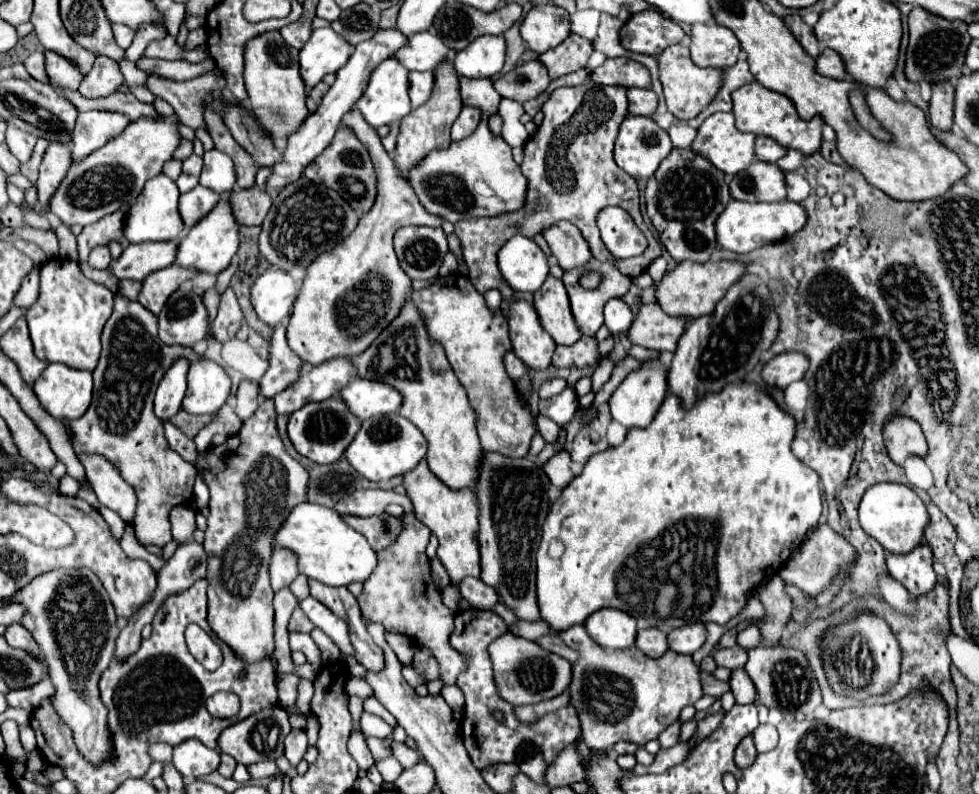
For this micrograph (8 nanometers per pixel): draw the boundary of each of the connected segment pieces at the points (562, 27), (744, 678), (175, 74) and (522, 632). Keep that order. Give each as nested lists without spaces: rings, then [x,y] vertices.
[[[556,5],[532,7],[520,25],[520,35],[536,55],[560,45],[570,33],[568,11]]]
[[[734,669],[734,671],[732,671],[730,685],[732,685],[732,691],[734,691],[736,697],[742,697],[742,695],[744,695],[744,705],[754,701],[754,697],[756,697],[756,689],[754,689],[752,679],[748,677],[748,673],[746,673],[744,669]]]
[[[142,57],[138,61],[138,67],[142,71],[158,71],[160,75],[164,77],[172,77],[176,81],[184,81],[184,79],[192,79],[192,77],[198,77],[200,73],[204,71],[210,71],[214,67],[214,61],[212,57],[206,57],[202,63],[194,65],[194,63],[188,63],[188,61],[164,61],[164,59],[148,59],[148,57]]]
[[[519,620],[516,625],[509,626],[508,630],[516,636],[533,641],[550,632],[549,625],[543,620],[537,622]]]

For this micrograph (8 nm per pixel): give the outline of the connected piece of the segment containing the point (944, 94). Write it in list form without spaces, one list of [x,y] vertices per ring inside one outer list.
[[[950,81],[932,85],[930,123],[936,129],[944,131],[944,133],[950,133],[954,129],[954,123],[952,123],[952,105],[954,105],[954,87],[950,85]]]

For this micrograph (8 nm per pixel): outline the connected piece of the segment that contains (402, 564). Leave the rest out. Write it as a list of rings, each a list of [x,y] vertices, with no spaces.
[[[404,513],[400,517],[404,529],[400,537],[384,551],[378,551],[378,565],[372,571],[372,577],[364,583],[364,589],[358,597],[362,615],[380,621],[388,633],[400,633],[412,639],[416,645],[430,649],[440,667],[440,679],[444,685],[454,685],[458,675],[466,669],[466,655],[452,649],[448,637],[454,625],[454,611],[442,603],[440,589],[430,577],[430,559],[426,555],[426,545],[430,539],[430,529],[424,527],[414,513]]]

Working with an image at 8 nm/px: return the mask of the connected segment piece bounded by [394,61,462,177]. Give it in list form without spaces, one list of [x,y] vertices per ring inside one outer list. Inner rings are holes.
[[[452,61],[448,65],[440,65],[440,69],[434,69],[436,73],[436,85],[432,89],[430,101],[424,105],[412,109],[408,117],[400,121],[400,133],[396,143],[396,167],[404,177],[408,177],[408,169],[414,167],[422,157],[426,157],[432,149],[444,149],[450,143],[450,127],[460,115],[462,99],[460,99],[460,79],[452,67]]]

